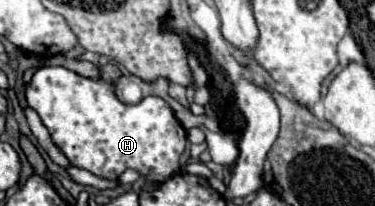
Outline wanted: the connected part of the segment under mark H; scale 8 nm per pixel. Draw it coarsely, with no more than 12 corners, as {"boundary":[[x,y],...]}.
{"boundary":[[42,66],[26,84],[52,142],[106,180],[164,182],[186,130],[170,104],[124,104],[122,72]]}

